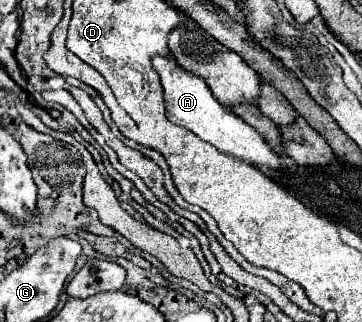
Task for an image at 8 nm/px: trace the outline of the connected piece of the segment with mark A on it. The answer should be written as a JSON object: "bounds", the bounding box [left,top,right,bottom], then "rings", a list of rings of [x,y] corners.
{"bounds":[151,55,281,171],"rings":[[[153,55],[151,63],[153,63],[153,67],[155,67],[155,71],[161,79],[161,85],[163,85],[163,99],[165,99],[165,107],[167,107],[167,119],[171,123],[191,129],[197,137],[211,143],[219,151],[223,151],[227,155],[233,155],[233,157],[239,157],[239,159],[247,161],[249,165],[259,165],[259,167],[265,167],[265,169],[271,169],[271,171],[281,169],[281,161],[275,155],[275,151],[261,139],[261,135],[257,135],[255,129],[247,127],[247,123],[243,119],[239,119],[227,107],[223,107],[213,97],[213,93],[203,83],[203,79],[199,79],[197,75],[185,71],[181,65],[177,65],[177,61],[173,57]]]}

